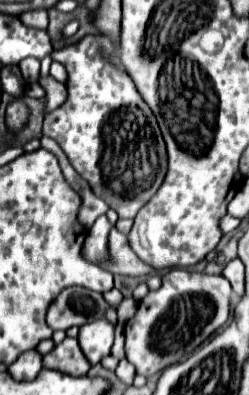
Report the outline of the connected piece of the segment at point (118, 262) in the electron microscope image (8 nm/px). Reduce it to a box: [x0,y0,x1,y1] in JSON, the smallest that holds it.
[100,228,152,276]

